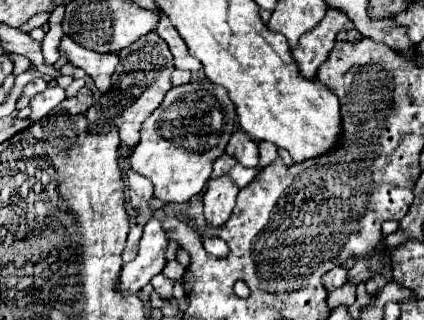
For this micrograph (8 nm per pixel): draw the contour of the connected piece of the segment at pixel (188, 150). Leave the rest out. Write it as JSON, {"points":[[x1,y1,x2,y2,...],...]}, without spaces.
{"points":[[196,79,172,87,160,107,144,121,140,143,130,157,130,167,154,183,154,197,160,201,188,203,206,187,212,163,224,153,236,127,236,107,222,85]]}

